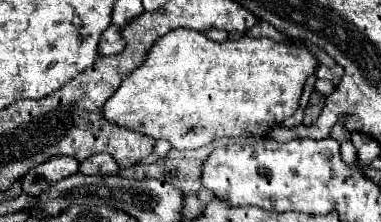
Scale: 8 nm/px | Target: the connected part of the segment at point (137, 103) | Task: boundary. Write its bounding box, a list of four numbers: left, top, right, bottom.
[103,30,319,150]

